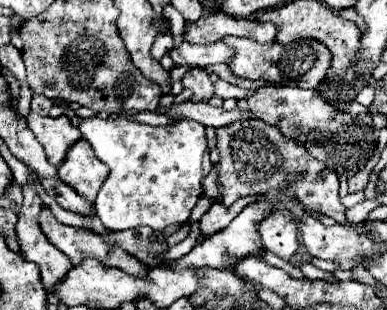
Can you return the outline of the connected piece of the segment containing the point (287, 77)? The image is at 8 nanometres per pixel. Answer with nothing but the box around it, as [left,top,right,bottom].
[221,37,331,89]

